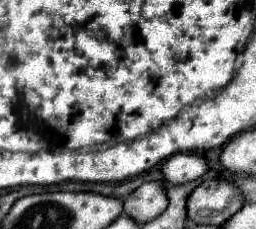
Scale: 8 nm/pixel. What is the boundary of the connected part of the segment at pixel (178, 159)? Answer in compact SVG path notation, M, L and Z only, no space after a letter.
M177 154L171 156L163 166L163 174L171 184L183 184L183 182L191 182L201 178L207 172L207 162L203 156L197 154Z

